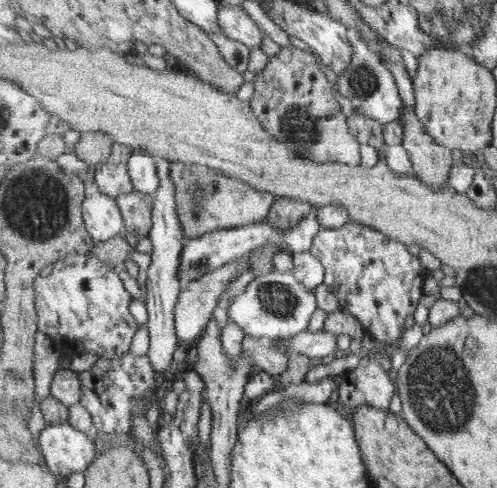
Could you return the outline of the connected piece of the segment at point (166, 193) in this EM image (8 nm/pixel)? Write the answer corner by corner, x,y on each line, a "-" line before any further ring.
156,158
160,186
154,195
153,227
151,230
152,263
148,268
146,280
146,310
148,311
147,327
150,329
150,357
153,367
157,370
158,377
170,368
174,360
176,346
179,346
178,333
176,330
175,308
183,289
179,270
181,256
187,238
185,236
182,219
176,210
176,185
171,175
171,161
166,158

